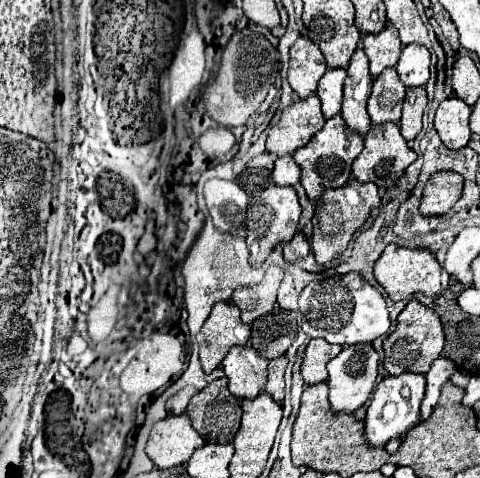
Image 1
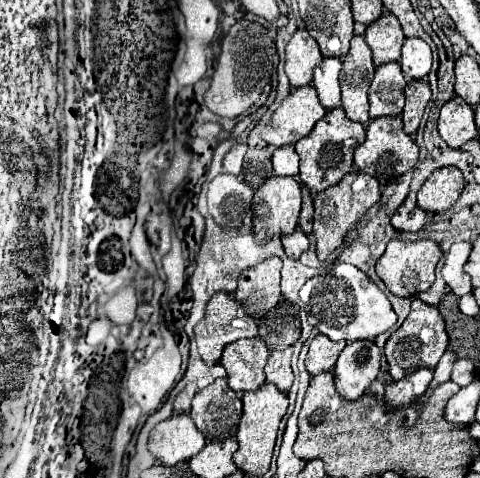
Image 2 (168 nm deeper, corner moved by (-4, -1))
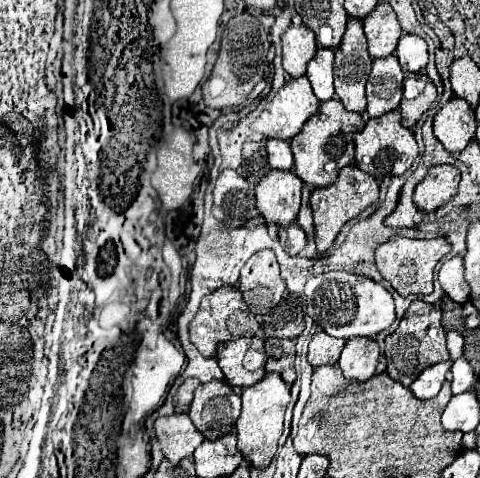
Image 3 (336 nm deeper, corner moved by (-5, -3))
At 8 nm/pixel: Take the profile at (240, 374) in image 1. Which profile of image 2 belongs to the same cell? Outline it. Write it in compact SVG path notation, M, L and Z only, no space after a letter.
M240 338L224 346L220 364L228 372L228 384L236 392L258 390L264 380L268 348L262 338Z

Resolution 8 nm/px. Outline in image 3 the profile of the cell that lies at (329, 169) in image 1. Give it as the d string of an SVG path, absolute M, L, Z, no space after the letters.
M339 100L321 102L319 112L313 118L309 118L303 130L291 140L297 176L305 184L311 184L313 188L331 186L337 180L339 170L353 162L353 154L355 154L353 136L363 128L365 128L365 122L361 114L347 112Z

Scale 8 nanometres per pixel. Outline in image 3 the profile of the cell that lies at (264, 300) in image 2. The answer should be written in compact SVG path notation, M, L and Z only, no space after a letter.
M261 250L261 252L253 254L247 260L247 264L241 268L239 290L241 290L249 310L253 314L267 314L267 312L271 312L281 302L281 296L285 292L285 282L279 276L279 264L277 264L277 258L275 258L273 250Z

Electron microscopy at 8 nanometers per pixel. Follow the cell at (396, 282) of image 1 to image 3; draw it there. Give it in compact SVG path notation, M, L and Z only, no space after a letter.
M393 236L389 242L381 244L375 252L377 268L381 270L381 276L393 286L393 290L399 296L409 296L409 294L431 294L433 292L433 270L437 262L449 254L451 246L445 238L435 238L435 240L411 240L403 236Z

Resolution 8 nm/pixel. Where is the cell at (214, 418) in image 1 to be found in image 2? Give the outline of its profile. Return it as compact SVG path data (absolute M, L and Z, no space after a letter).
M218 378L210 386L196 392L192 402L192 420L208 442L236 438L242 414L240 394L228 386L226 378Z

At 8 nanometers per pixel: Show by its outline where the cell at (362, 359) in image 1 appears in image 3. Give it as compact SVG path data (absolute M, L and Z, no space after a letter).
M351 338L347 340L337 364L347 380L365 382L375 374L377 360L379 360L379 344L375 340Z

